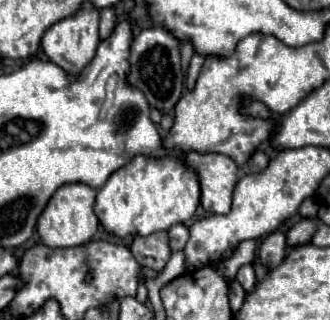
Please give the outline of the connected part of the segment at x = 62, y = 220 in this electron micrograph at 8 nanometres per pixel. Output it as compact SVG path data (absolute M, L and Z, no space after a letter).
M83 183L61 185L49 199L43 213L39 215L37 231L39 231L41 243L47 247L75 247L75 245L83 245L91 241L91 237L97 233L97 227L99 227L97 215L93 211L95 195L97 191Z

